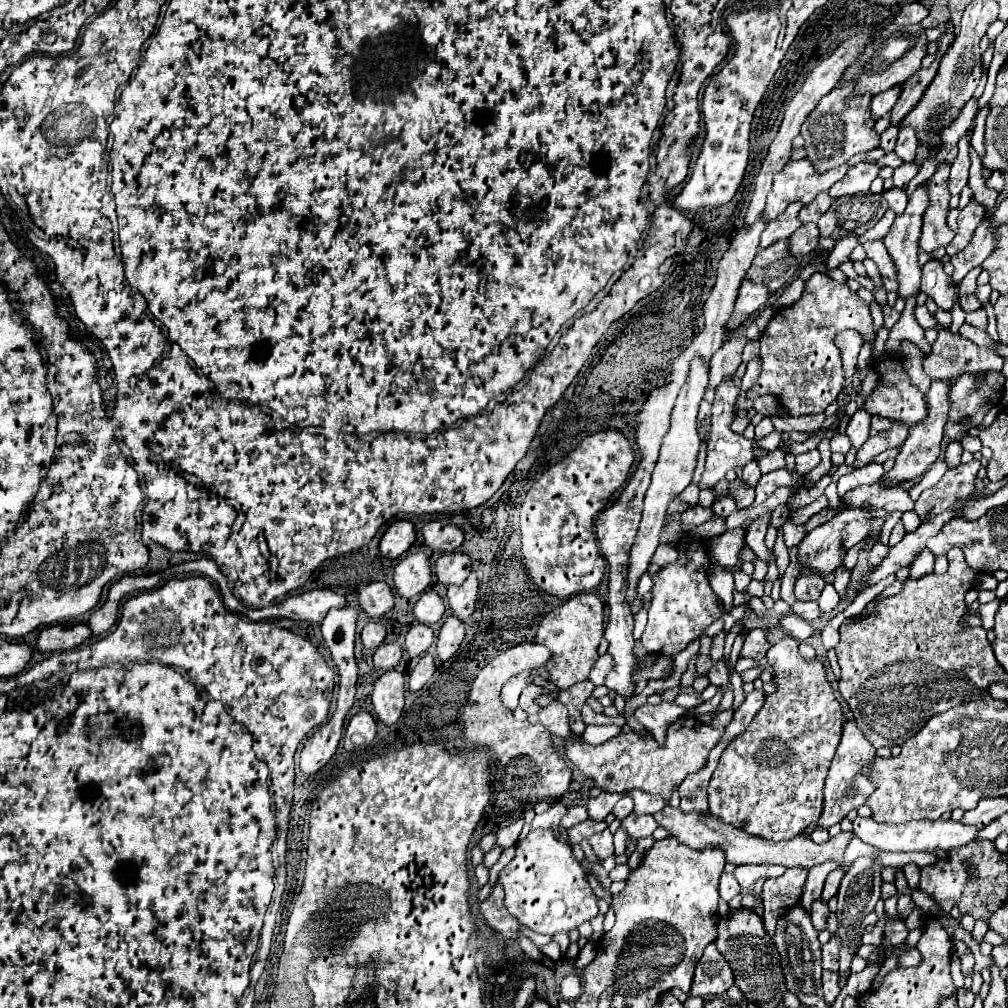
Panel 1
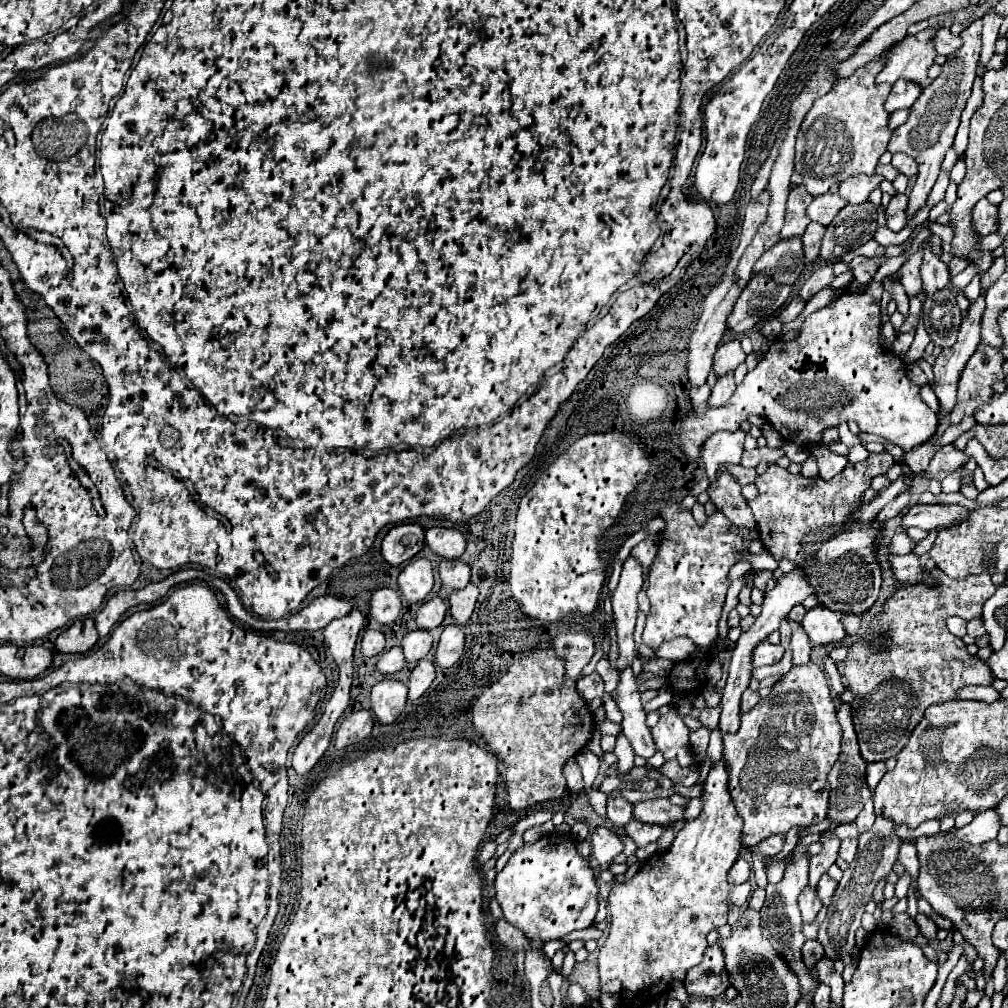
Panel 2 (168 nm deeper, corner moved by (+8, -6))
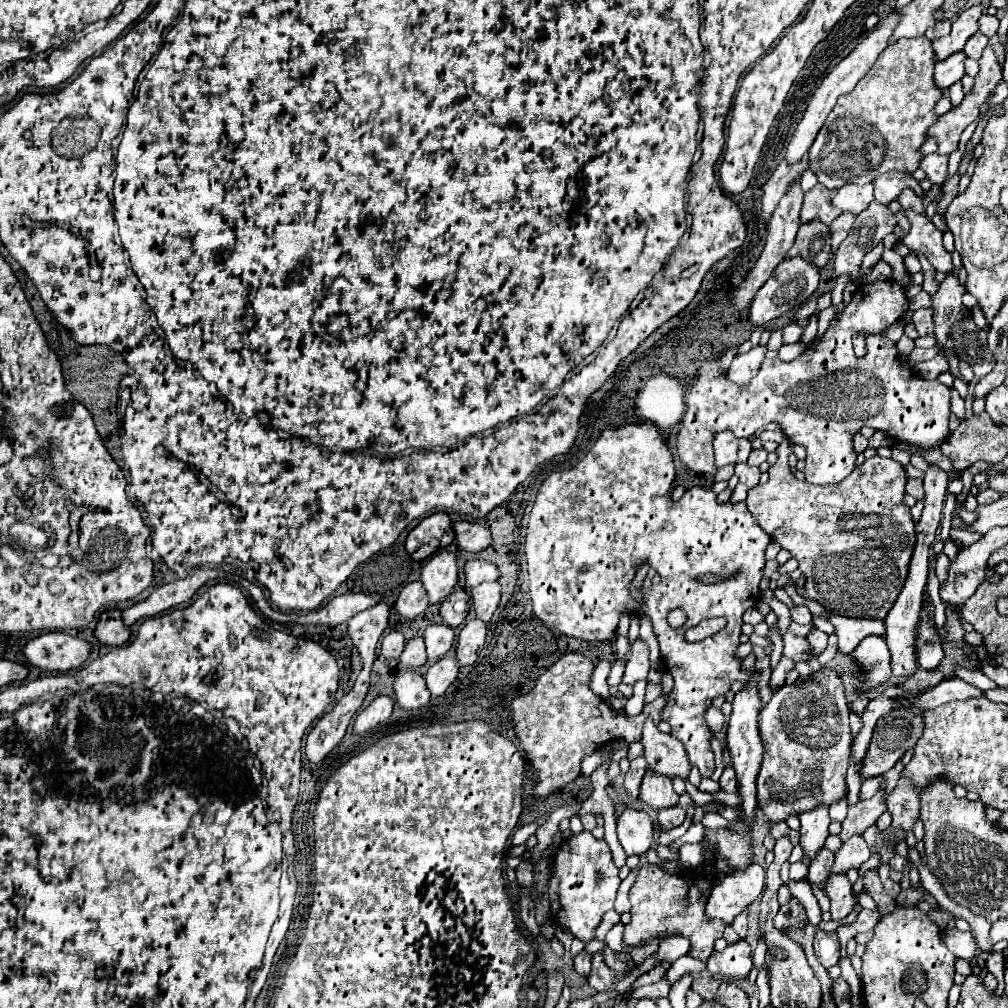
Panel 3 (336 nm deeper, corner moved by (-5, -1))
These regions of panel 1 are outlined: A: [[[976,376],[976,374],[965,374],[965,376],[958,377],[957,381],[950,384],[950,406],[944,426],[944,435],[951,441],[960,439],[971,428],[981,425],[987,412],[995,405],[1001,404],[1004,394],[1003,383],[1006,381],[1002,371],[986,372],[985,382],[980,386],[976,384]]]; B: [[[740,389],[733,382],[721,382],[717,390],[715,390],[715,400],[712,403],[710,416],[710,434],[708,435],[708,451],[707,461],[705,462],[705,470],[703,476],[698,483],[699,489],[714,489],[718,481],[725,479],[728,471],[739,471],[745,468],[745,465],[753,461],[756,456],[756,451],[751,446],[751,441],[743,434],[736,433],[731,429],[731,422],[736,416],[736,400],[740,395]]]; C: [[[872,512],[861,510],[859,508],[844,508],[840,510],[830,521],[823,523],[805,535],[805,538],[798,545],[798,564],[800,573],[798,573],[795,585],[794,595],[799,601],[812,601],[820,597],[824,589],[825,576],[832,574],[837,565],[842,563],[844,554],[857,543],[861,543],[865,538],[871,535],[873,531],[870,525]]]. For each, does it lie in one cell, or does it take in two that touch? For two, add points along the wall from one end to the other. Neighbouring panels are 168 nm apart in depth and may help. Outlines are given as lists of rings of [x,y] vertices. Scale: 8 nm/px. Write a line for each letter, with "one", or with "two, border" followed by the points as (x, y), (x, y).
A: one
B: one
C: two, border (800, 566), (802, 564), (807, 565), (810, 568), (816, 569), (824, 576)

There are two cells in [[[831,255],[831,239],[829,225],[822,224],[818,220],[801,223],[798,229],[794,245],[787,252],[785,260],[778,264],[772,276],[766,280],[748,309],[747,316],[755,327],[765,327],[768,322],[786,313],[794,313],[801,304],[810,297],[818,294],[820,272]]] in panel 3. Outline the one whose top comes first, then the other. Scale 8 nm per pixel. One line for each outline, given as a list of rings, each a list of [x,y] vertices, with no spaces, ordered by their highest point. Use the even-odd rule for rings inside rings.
[[[818,220],[801,223],[794,245],[787,252],[785,259],[795,256],[800,256],[812,266],[822,269],[832,258],[829,225]]]
[[[795,256],[782,260],[772,276],[766,280],[748,309],[747,316],[755,327],[765,327],[768,322],[786,313],[794,313],[801,304],[818,294],[820,282],[819,268],[812,266],[806,259]]]

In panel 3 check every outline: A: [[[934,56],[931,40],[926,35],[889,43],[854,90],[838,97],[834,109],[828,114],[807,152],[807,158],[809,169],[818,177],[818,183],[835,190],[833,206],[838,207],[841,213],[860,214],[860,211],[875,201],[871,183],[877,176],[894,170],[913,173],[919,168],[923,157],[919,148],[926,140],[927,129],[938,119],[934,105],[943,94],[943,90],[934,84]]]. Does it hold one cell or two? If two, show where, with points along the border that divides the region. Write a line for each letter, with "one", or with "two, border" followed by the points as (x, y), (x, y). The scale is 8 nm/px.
A: two, border (870, 183), (857, 184), (848, 182), (841, 185), (835, 191)

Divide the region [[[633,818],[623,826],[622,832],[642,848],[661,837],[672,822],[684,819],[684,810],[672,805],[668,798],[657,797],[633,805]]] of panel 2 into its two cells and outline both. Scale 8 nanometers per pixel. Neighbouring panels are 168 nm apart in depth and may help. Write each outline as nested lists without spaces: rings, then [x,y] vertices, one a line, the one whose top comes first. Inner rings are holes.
[[[657,797],[639,801],[633,805],[633,818],[642,823],[670,826],[672,822],[684,819],[684,810],[678,805],[672,805],[668,798]]]
[[[632,818],[629,823],[623,826],[622,832],[631,837],[637,847],[642,848],[653,843],[653,841],[656,842],[665,828],[661,825],[642,823],[642,821]]]

